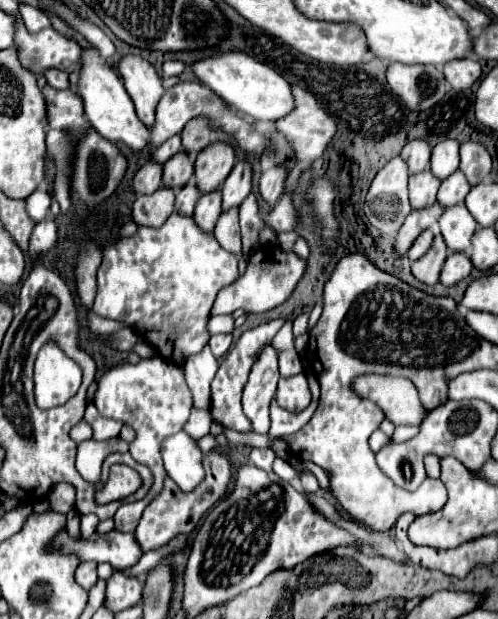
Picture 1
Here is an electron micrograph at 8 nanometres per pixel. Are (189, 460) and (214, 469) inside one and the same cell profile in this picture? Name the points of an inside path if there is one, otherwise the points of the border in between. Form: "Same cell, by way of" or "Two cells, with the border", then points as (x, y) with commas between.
Two cells, with the border (166, 475), (169, 475), (179, 485), (181, 490), (185, 492), (194, 490), (204, 478), (204, 468), (202, 465), (204, 455)

